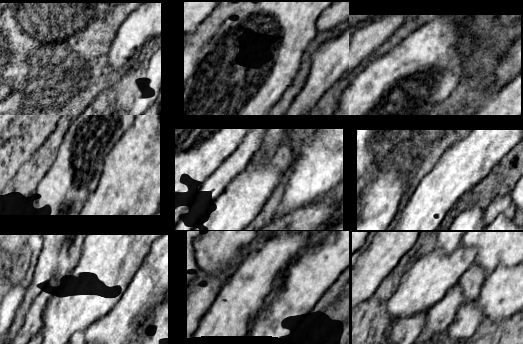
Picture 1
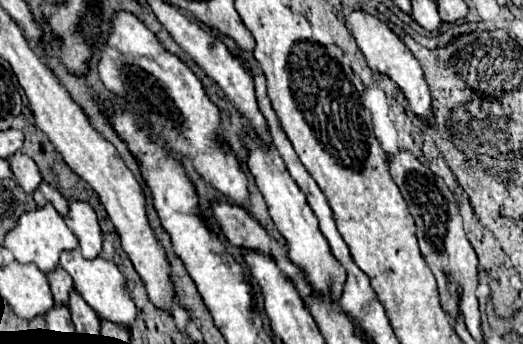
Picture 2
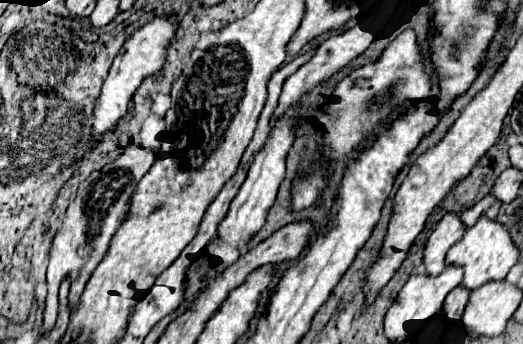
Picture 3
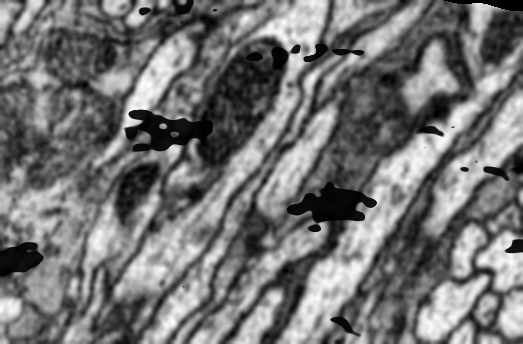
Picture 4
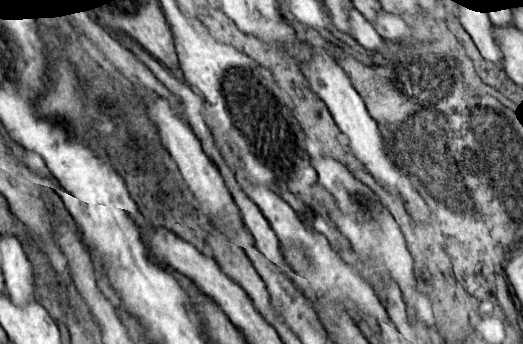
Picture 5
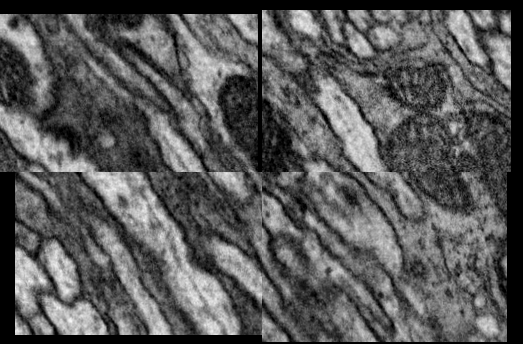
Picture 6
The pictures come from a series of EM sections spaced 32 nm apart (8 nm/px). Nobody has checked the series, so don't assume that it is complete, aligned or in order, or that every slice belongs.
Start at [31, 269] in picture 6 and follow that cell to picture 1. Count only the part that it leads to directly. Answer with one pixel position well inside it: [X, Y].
[503, 237]

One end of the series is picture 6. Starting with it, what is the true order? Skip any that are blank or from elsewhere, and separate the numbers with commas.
6, 5, 4, 3, 2, 1

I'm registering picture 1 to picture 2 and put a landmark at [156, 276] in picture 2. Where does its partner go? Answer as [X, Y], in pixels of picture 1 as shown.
[372, 271]

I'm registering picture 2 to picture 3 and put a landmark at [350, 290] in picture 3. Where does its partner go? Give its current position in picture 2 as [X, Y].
[175, 281]

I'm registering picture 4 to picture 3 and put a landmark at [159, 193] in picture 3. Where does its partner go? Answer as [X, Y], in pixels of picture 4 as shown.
[184, 189]

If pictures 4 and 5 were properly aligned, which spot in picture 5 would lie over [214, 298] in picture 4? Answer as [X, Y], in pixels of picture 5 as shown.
[266, 310]

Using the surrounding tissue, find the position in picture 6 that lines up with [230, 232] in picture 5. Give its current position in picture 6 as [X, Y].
[255, 223]

